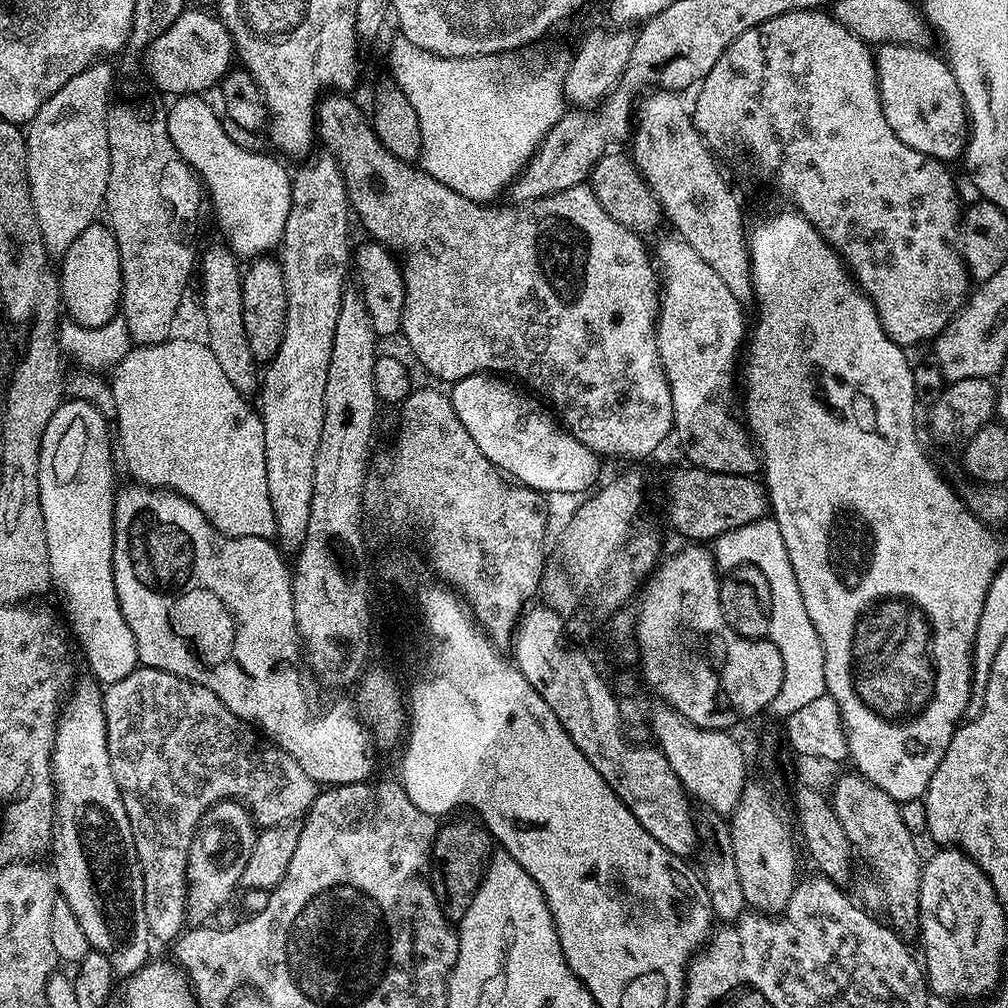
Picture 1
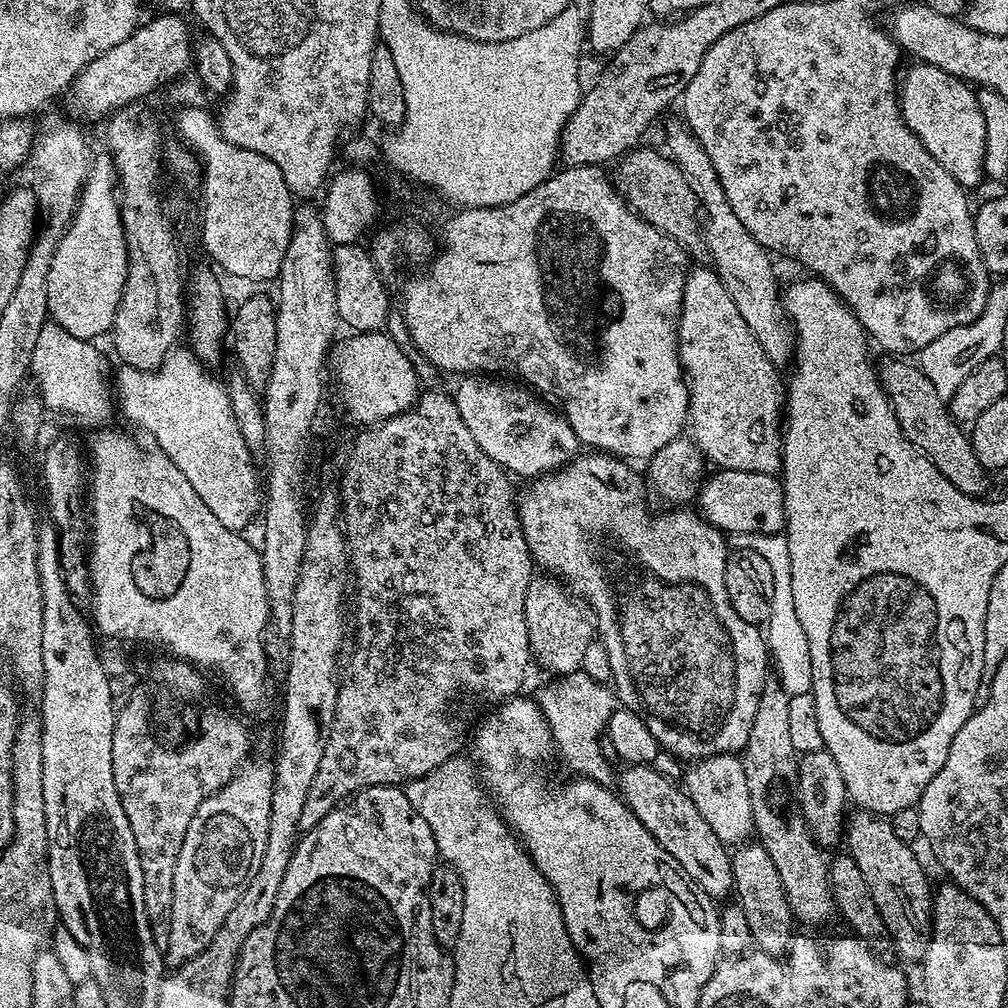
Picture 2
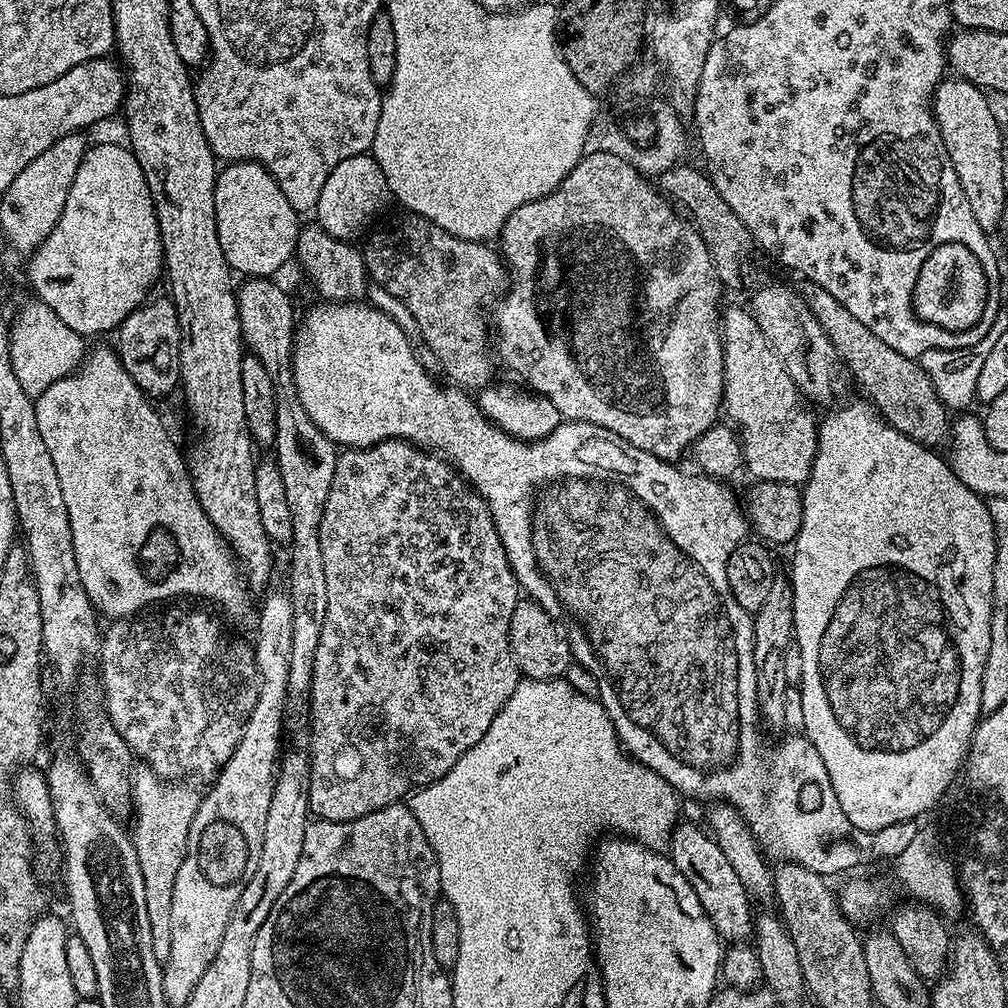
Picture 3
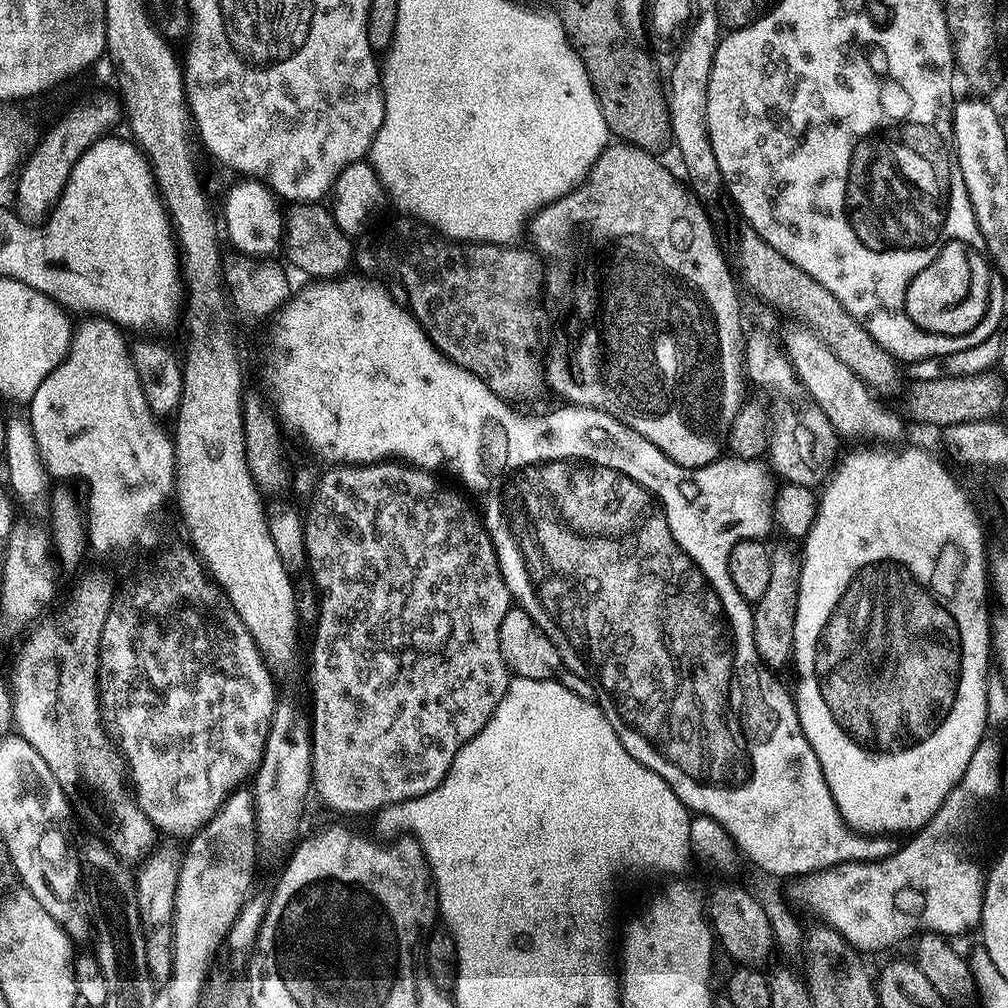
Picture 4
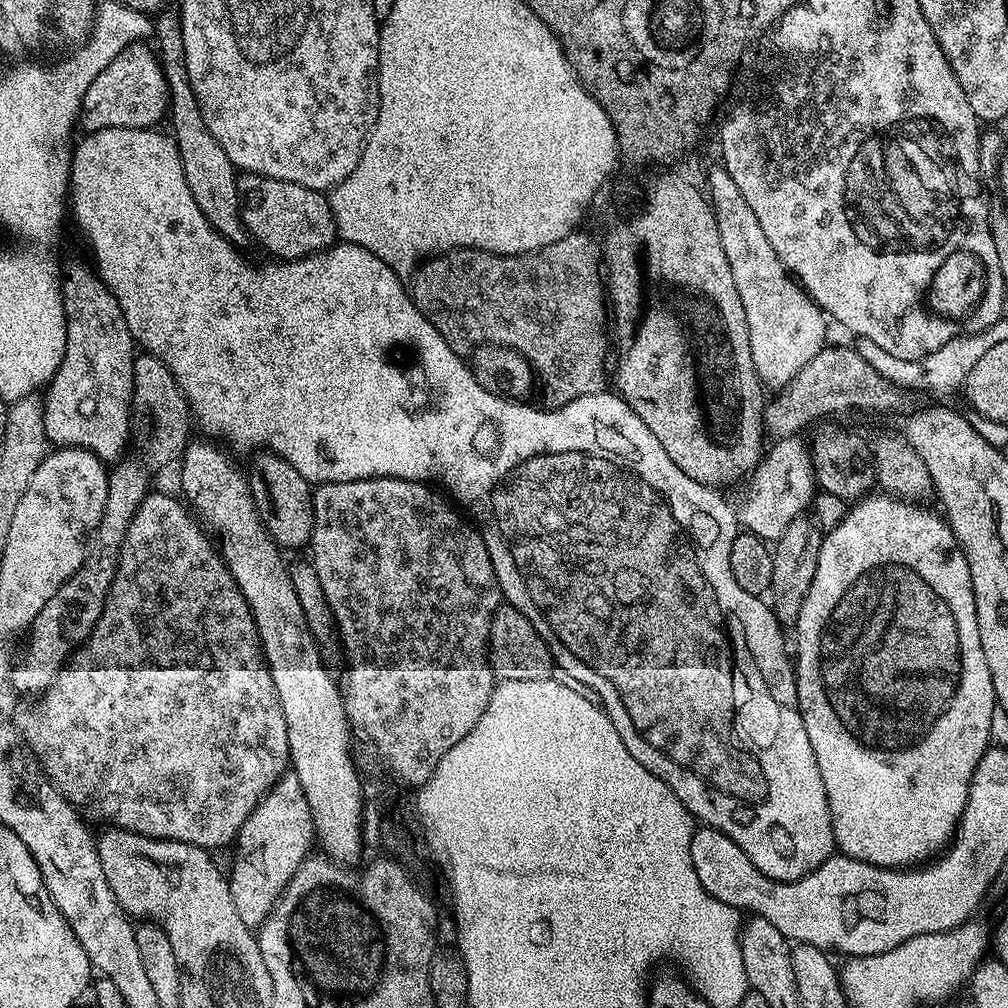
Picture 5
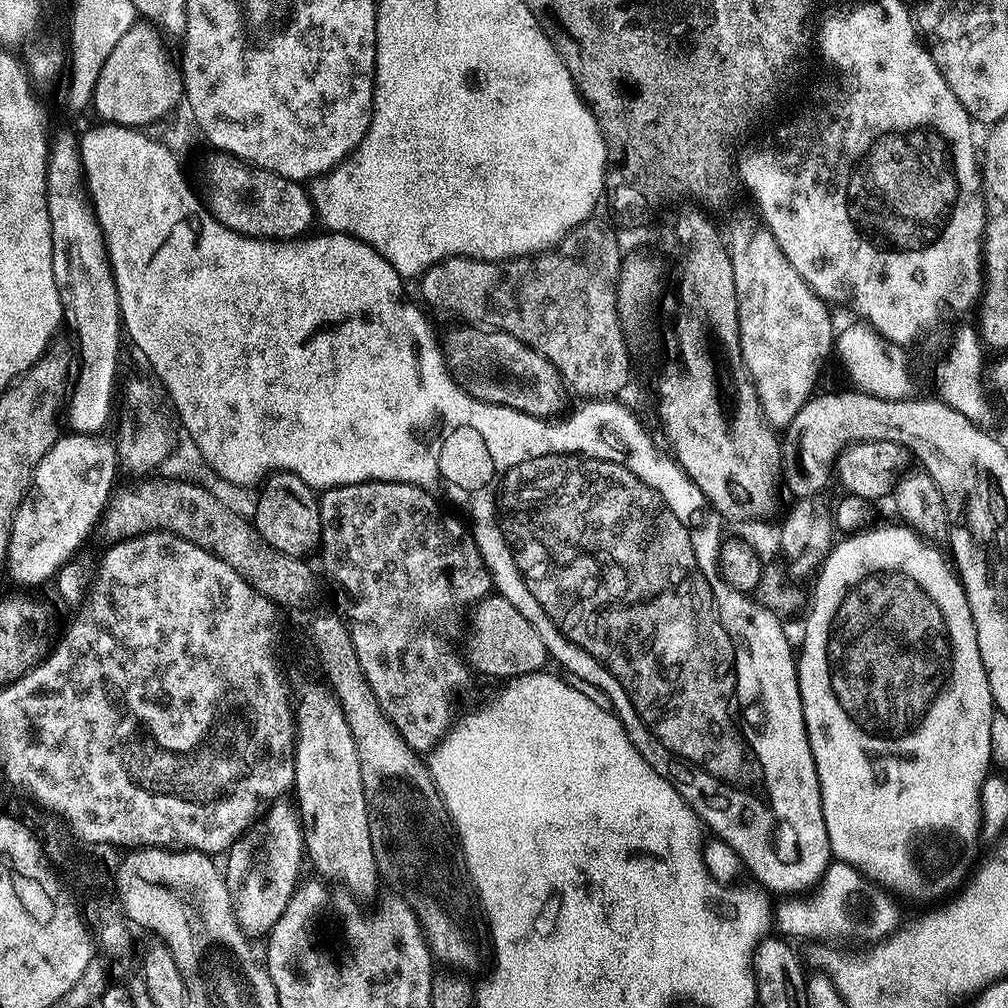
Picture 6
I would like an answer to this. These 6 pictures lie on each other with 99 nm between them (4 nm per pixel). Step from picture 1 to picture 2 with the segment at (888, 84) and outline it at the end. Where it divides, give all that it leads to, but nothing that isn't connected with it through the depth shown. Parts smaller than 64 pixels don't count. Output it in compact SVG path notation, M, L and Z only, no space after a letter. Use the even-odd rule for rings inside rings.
M919 62L911 66L913 68L905 76L903 73L898 88L904 125L924 143L946 174L950 174L965 190L973 190L986 180L986 122L980 109L980 97L965 81L954 74L946 74L946 70L938 70L938 66Z

